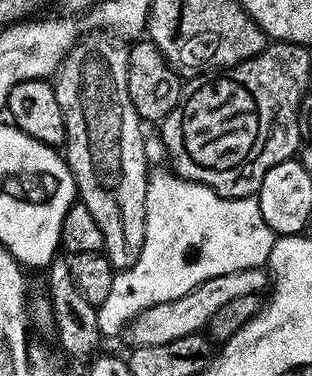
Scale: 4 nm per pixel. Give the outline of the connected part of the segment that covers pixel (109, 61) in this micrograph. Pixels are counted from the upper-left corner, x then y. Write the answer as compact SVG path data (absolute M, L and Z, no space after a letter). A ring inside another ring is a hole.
M107 35L88 36L81 39L68 51L54 75L54 87L58 106L64 119L66 137L66 159L68 169L76 179L76 191L79 203L94 214L98 230L102 230L104 239L103 255L113 269L132 267L139 257L143 246L143 234L146 232L146 192L150 163L143 150L146 132L140 129L142 119L136 113L127 90L128 51L115 39L107 40Z

